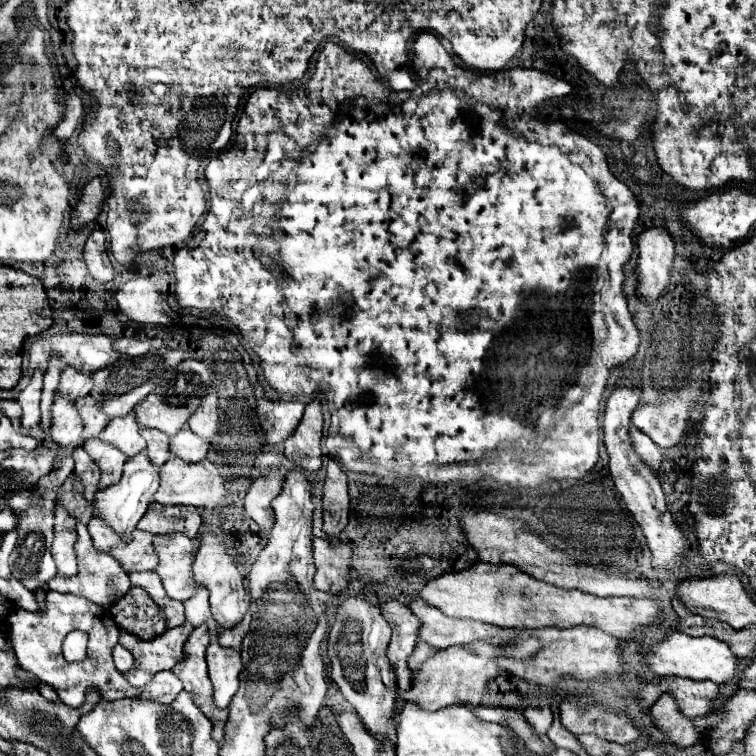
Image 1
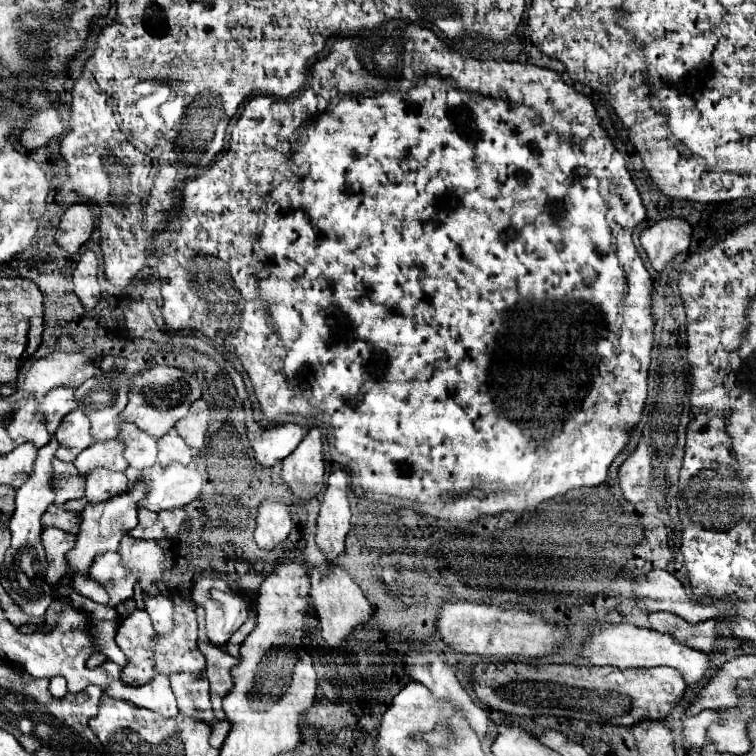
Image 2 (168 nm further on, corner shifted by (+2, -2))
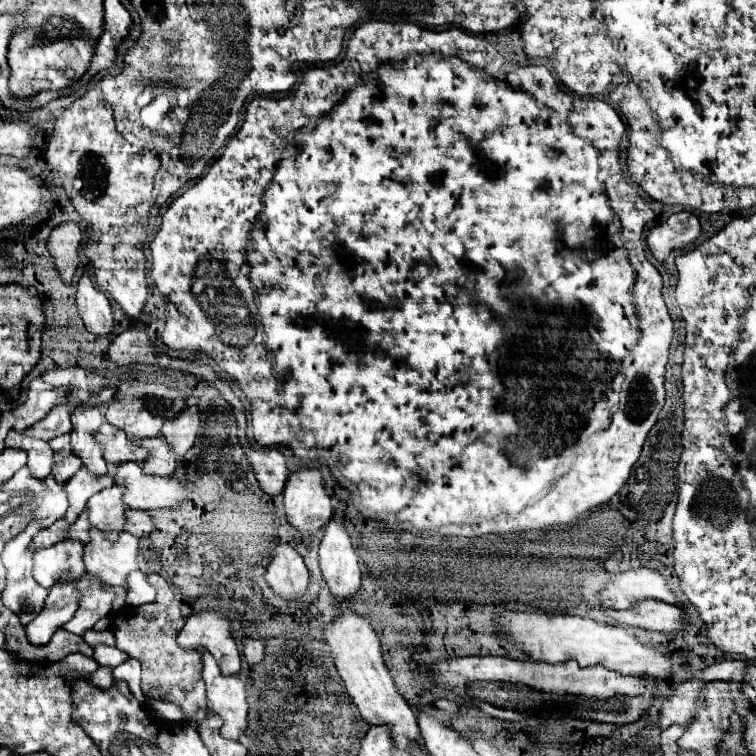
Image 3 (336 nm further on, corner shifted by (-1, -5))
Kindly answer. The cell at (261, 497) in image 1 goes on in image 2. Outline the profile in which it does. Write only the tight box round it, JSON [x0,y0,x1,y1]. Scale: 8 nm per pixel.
[254,500,292,550]

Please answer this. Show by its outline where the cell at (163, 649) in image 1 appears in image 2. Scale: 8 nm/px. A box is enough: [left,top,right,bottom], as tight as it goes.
[116,596,206,686]

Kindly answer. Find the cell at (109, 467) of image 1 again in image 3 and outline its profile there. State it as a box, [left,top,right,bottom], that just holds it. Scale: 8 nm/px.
[87,485,127,541]

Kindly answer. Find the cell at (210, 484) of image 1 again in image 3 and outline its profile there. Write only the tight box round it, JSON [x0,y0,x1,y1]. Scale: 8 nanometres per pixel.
[115,463,187,509]

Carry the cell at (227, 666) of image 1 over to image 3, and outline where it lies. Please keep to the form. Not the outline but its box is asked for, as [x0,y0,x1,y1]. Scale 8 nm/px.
[203,651,247,741]

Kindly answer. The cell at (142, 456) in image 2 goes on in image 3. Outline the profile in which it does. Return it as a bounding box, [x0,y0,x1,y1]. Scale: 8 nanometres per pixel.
[97,423,147,465]

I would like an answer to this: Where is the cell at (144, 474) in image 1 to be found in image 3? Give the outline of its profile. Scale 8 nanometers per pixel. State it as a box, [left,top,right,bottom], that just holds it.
[25,581,79,645]

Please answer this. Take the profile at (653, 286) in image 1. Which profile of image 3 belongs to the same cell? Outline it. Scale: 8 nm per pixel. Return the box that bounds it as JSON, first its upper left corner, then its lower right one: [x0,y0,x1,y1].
[647,211,699,261]

